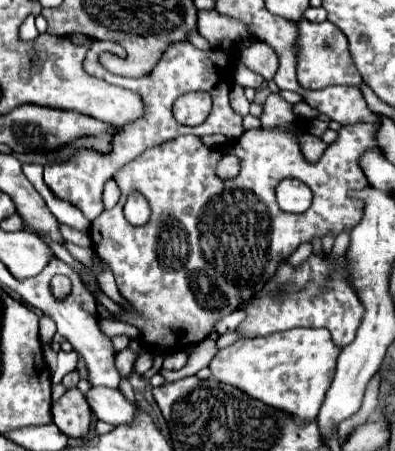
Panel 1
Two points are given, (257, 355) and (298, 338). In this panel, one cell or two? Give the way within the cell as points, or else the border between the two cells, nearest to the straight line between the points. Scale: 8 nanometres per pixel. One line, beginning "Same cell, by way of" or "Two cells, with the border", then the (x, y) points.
Same cell, by way of (278, 345)

